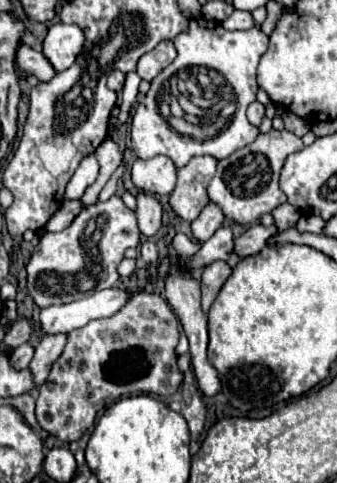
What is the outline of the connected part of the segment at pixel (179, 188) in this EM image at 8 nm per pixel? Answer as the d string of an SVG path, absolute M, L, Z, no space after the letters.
M199 156L191 158L187 166L177 170L177 186L169 194L169 204L179 218L193 222L199 212L209 204L207 184L215 174L215 166L215 158Z

